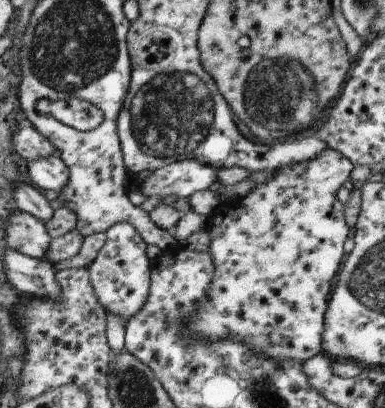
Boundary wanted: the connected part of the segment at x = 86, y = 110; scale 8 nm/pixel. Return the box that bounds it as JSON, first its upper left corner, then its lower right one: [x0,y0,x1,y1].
[34,98,103,131]

